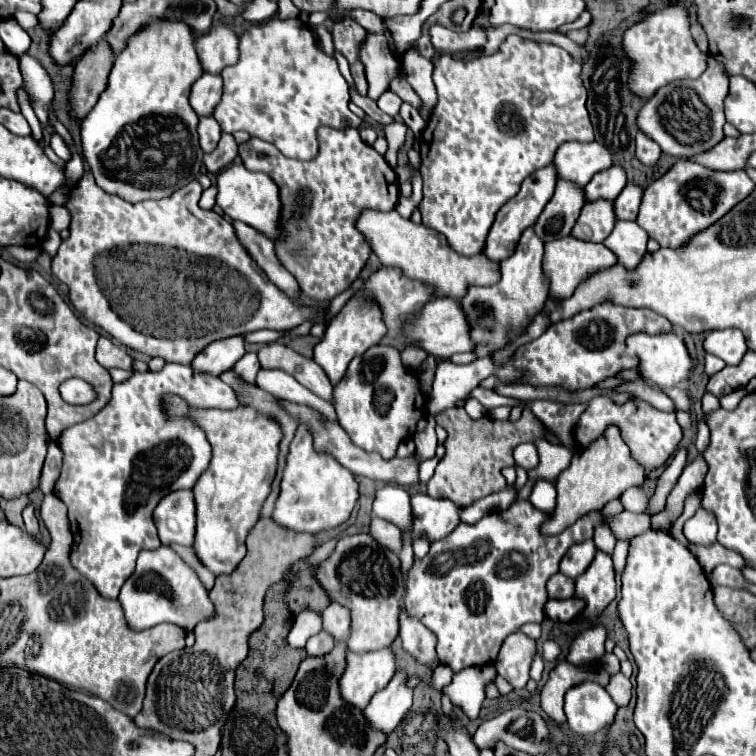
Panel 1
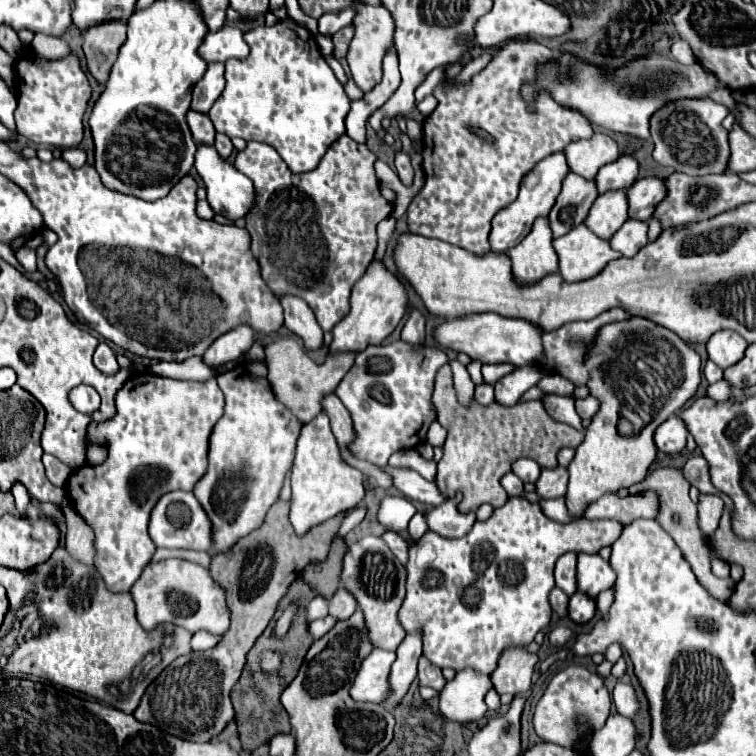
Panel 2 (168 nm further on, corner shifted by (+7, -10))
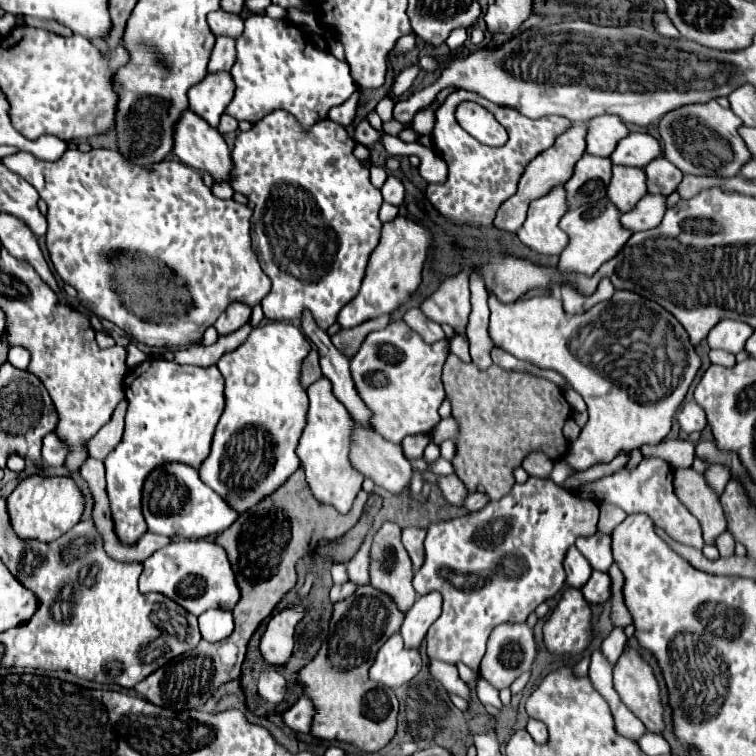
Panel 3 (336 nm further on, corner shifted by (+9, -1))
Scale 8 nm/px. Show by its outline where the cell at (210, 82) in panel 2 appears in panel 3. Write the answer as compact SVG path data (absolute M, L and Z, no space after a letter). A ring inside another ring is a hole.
M219 37L215 41L207 71L217 73L217 71L229 71L231 65L235 63L235 39L231 37Z

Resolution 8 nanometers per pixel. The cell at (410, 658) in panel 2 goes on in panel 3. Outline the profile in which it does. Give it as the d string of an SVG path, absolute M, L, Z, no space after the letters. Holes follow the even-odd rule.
M437 591L417 597L415 605L405 613L403 625L399 629L407 649L417 649L425 639L427 629L441 613L441 595Z

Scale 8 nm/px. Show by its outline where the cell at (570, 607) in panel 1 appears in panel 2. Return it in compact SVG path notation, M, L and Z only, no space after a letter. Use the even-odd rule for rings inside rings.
M575 592L569 600L569 618L577 624L583 624L593 618L595 608L597 608L597 602L589 594Z

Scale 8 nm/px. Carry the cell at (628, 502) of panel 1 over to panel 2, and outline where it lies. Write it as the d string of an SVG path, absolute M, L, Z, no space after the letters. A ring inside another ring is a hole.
M667 466L667 468L657 468L653 470L645 480L633 484L629 488L629 494L637 494L645 488L653 488L659 492L659 498L661 498L661 514L657 518L657 522L665 528L665 532L675 540L675 544L679 546L679 550L683 552L683 558L691 564L697 580L717 598L717 600L723 600L727 602L727 598L731 598L733 594L733 588L735 588L735 582L733 578L717 578L713 576L711 572L711 566L709 566L709 550L703 550L703 540L707 540L707 536L701 532L699 524L697 524L697 506L693 504L693 500L689 498L689 482L687 478L683 476L683 472L679 468L673 468L673 466Z

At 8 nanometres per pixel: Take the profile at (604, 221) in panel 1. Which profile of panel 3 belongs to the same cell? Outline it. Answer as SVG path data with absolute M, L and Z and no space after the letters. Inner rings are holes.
M613 167L613 177L607 185L607 199L621 211L629 211L645 195L643 169L635 167Z

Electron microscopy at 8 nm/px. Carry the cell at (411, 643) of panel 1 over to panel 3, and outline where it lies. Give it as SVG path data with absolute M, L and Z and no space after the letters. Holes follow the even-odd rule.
M429 659L429 675L433 681L441 683L449 693L469 699L469 687L459 679L455 665L449 665L449 663L443 663L437 659Z

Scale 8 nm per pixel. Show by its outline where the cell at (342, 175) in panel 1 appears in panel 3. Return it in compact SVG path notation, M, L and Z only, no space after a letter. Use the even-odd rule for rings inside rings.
M273 111L271 115L267 115L265 119L261 119L259 123L255 123L249 131L239 133L235 139L235 147L233 147L233 161L235 161L235 169L233 169L233 191L243 193L251 203L255 203L253 209L253 217L251 217L251 239L253 239L253 249L259 257L261 269L265 271L265 275L271 279L271 293L261 301L265 319L269 321L297 321L301 317L303 309L309 309L313 313L315 323L321 329L327 329L329 325L333 325L337 321L337 313L343 309L343 305L347 305L347 301L351 301L355 297L355 293L361 287L361 279L367 267L367 259L371 255L371 251L377 247L379 243L379 235L381 235L381 221L377 217L379 207L383 203L381 199L381 191L377 187L373 187L371 179L369 179L369 169L365 165L361 165L361 161L353 155L355 149L355 141L351 139L351 135L345 131L345 127L335 125L331 119L325 119L321 123L317 123L311 131L303 133L301 129L297 129L297 121L285 113L285 111Z

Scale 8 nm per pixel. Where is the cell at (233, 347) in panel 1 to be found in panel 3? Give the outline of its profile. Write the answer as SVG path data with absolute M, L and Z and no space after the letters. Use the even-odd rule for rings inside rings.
M233 303L229 305L229 309L215 321L215 329L219 335L229 335L233 331L237 331L239 327L243 327L251 317L251 307L243 305L243 303Z

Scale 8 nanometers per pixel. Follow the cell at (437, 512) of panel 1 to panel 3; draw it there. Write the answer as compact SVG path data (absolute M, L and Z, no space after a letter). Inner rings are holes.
M471 493L471 495L467 495L467 501L463 501L463 509L465 511L469 511L469 513L473 513L473 511L479 511L481 507L485 507L487 505L487 501L489 501L489 497L485 495L485 493Z

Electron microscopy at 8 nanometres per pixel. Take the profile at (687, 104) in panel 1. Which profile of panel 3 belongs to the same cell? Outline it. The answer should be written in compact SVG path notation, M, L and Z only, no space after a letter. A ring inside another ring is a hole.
M715 99L673 109L665 113L657 125L663 143L663 157L683 173L733 177L751 159L751 153L737 133L739 125L743 125L743 121L731 109L723 109Z

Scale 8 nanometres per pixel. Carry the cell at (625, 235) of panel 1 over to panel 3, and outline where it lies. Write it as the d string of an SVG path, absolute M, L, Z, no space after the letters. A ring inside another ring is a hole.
M645 195L631 211L621 215L621 225L631 233L655 229L665 215L665 197L663 195Z

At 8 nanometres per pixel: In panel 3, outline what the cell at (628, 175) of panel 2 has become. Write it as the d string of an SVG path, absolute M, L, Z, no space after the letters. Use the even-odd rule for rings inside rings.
M629 133L619 145L615 153L611 153L613 165L627 165L627 167L645 167L655 157L659 157L661 145L655 137L647 133Z

